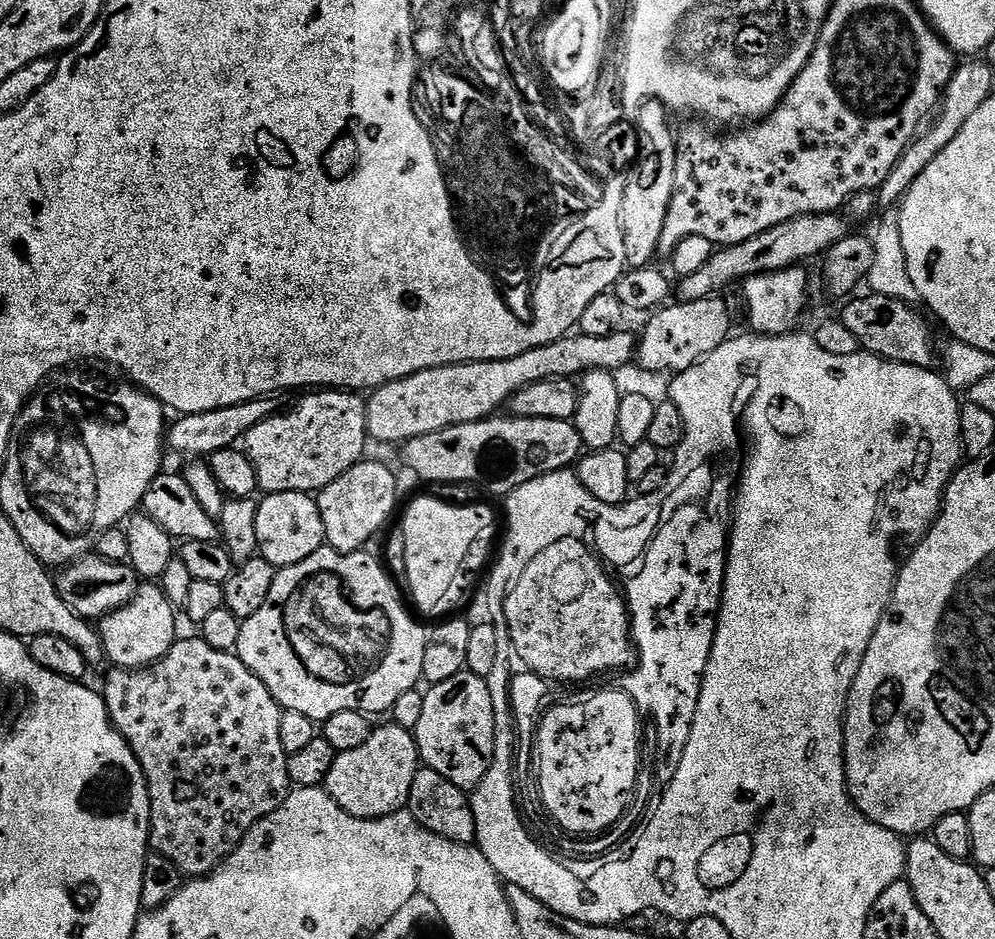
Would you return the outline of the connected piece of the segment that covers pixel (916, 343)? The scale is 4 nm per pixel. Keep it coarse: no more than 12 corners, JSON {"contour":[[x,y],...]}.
{"contour":[[868,294],[839,320],[861,349],[919,368],[938,352],[911,304]]}

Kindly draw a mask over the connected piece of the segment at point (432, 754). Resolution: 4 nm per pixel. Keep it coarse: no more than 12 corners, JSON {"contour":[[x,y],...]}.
{"contour":[[487,679],[424,692],[423,767],[475,790],[494,758]]}

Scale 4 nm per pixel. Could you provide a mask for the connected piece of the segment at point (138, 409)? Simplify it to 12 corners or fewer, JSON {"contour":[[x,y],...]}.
{"contour":[[131,382],[80,384],[98,522],[123,525],[161,475],[166,409]]}

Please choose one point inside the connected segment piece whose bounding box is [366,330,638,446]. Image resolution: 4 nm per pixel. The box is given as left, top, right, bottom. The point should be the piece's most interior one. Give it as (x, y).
(456, 394)

